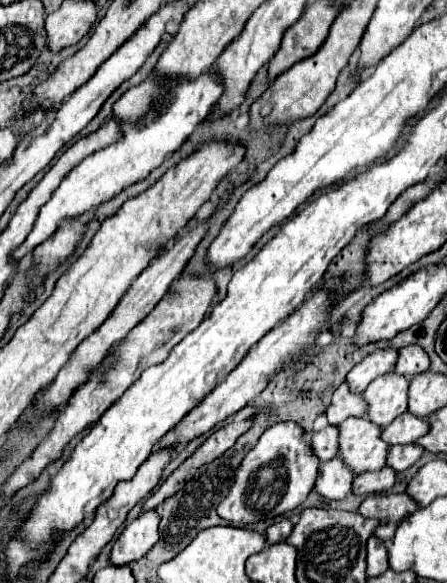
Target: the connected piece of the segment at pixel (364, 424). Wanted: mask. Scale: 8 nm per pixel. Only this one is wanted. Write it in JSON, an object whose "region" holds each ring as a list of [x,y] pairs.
{"region":[[[347,418],[339,426],[339,454],[355,472],[381,470],[391,446],[381,438],[383,428],[369,418]]]}

